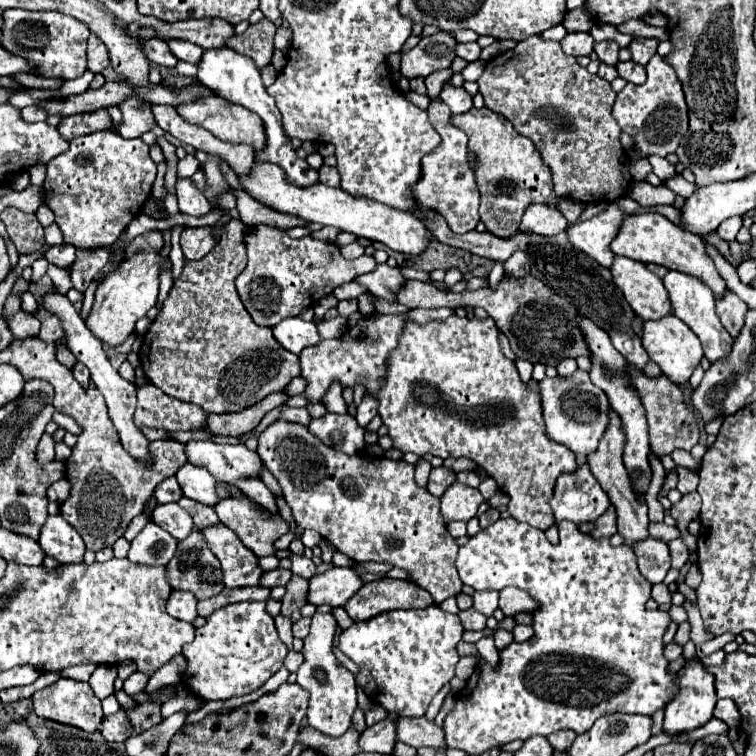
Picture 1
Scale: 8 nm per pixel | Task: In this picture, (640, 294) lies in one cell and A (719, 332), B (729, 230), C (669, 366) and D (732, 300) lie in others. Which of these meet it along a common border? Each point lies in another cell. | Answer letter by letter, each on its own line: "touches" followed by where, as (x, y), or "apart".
A: touches (668, 295)
B: apart
C: touches (657, 318)
D: apart

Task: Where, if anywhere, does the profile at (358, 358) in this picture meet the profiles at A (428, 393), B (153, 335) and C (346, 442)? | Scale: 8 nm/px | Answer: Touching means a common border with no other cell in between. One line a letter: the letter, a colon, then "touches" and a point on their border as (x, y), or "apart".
A: touches (394, 349)
B: touches (300, 365)
C: touches (358, 423)

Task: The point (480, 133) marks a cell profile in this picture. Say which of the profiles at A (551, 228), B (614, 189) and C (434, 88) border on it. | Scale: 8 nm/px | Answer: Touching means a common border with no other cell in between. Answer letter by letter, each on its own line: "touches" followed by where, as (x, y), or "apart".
A: touches (526, 210)
B: touches (527, 138)
C: apart

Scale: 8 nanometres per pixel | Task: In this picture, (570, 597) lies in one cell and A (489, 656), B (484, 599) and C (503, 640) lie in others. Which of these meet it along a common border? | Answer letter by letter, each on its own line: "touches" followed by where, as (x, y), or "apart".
A: touches (489, 664)
B: touches (488, 589)
C: touches (506, 646)

